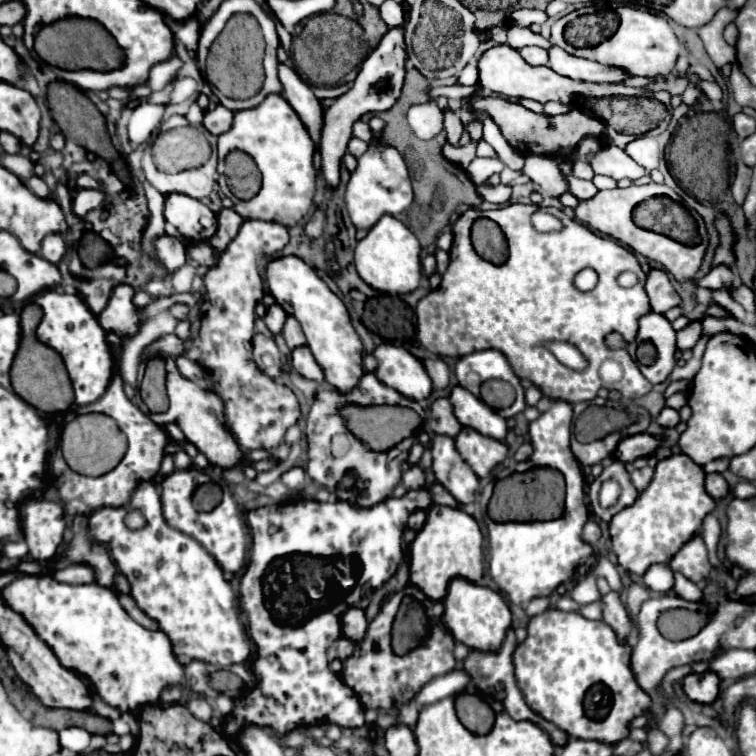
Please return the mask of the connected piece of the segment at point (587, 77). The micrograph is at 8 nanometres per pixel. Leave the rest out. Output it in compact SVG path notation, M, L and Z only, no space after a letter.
M556 45L548 49L548 67L564 77L570 77L576 81L590 81L590 83L618 83L628 77L622 69L606 67L596 61L568 55L564 49Z

